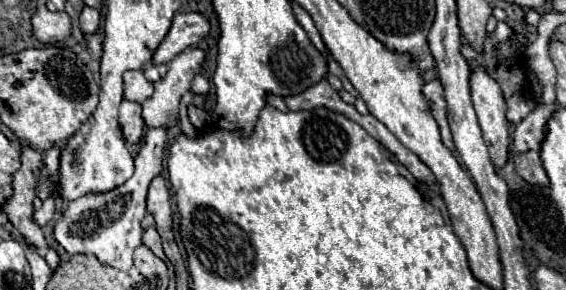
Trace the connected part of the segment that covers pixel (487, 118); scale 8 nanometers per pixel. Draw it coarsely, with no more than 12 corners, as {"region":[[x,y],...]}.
{"region":[[471,73],[471,99],[495,169],[507,163],[509,123],[501,87]]}

